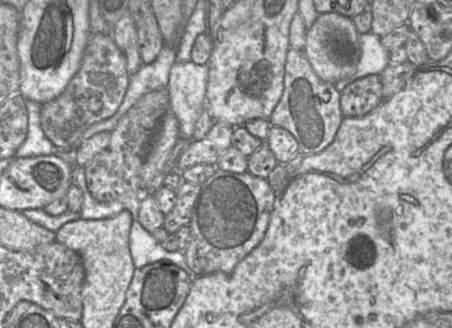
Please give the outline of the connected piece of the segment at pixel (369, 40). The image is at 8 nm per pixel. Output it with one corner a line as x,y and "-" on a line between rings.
371,31
364,34
359,33
360,58
357,68
352,76
334,84
335,88
340,93
347,85
357,79
368,75
380,75
389,65
389,54
391,52
388,52
383,47
380,39
380,37
376,36

